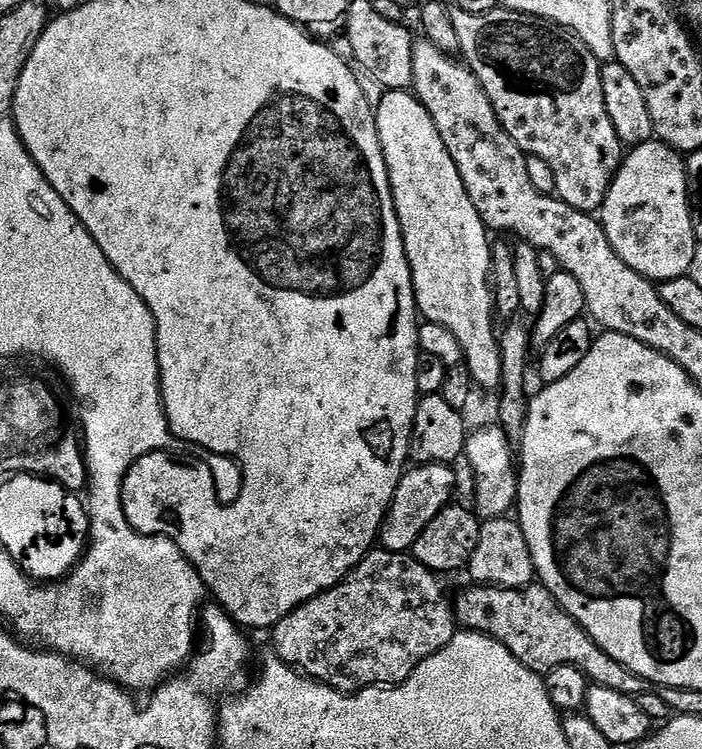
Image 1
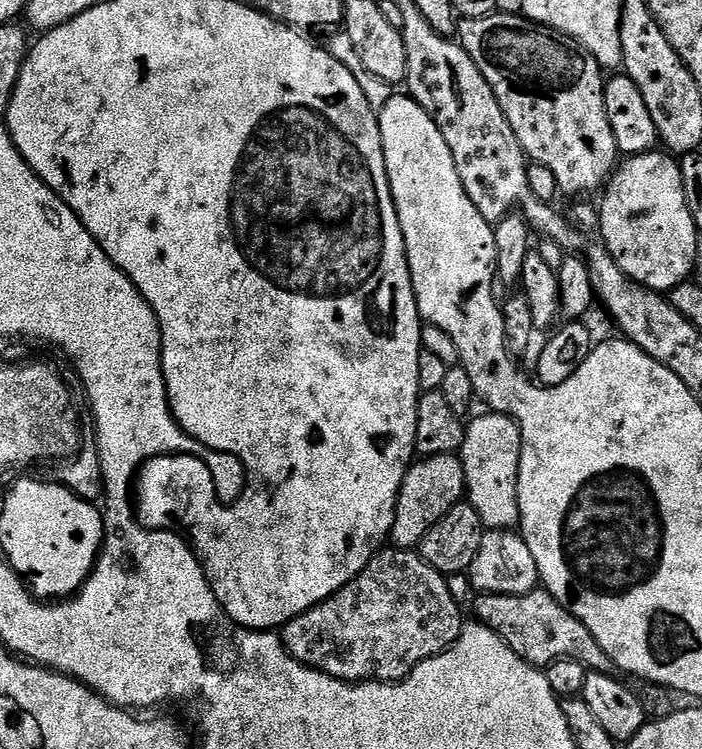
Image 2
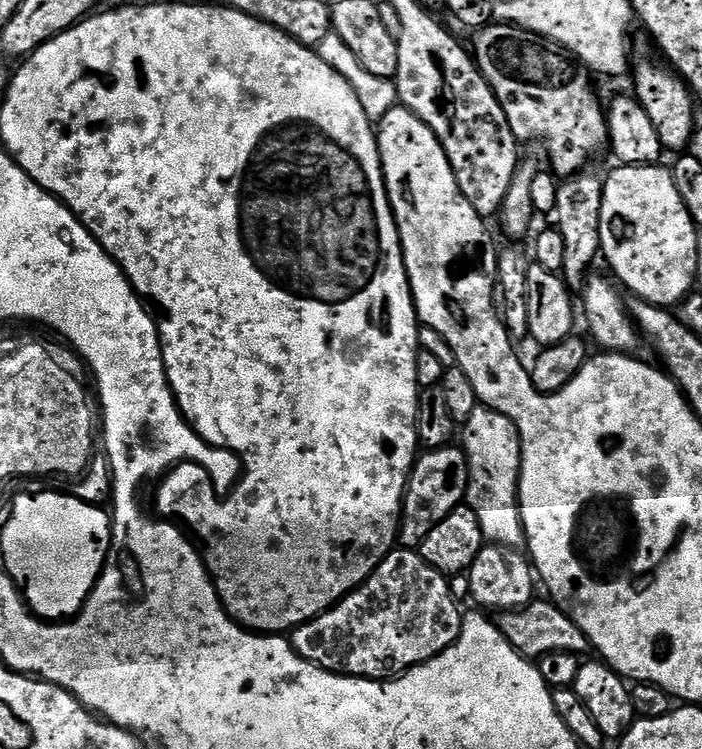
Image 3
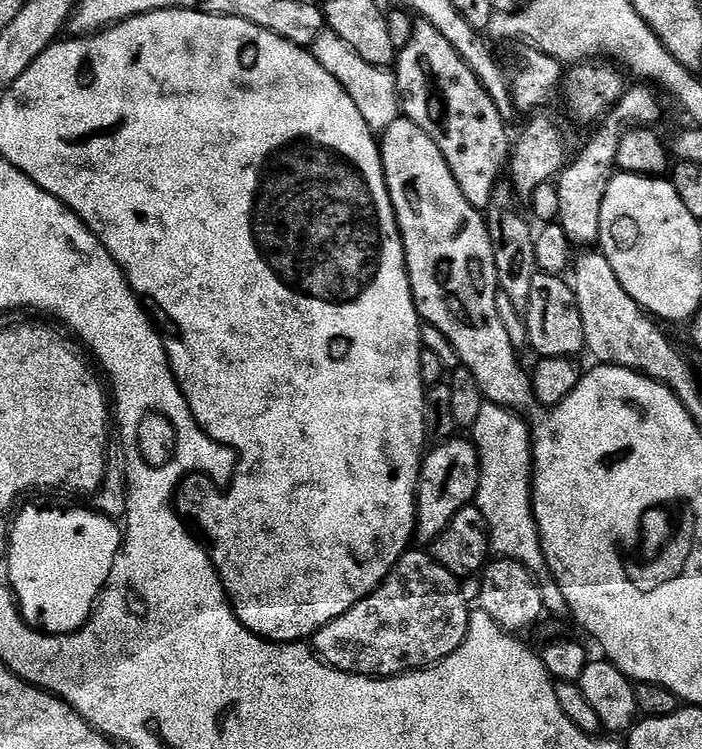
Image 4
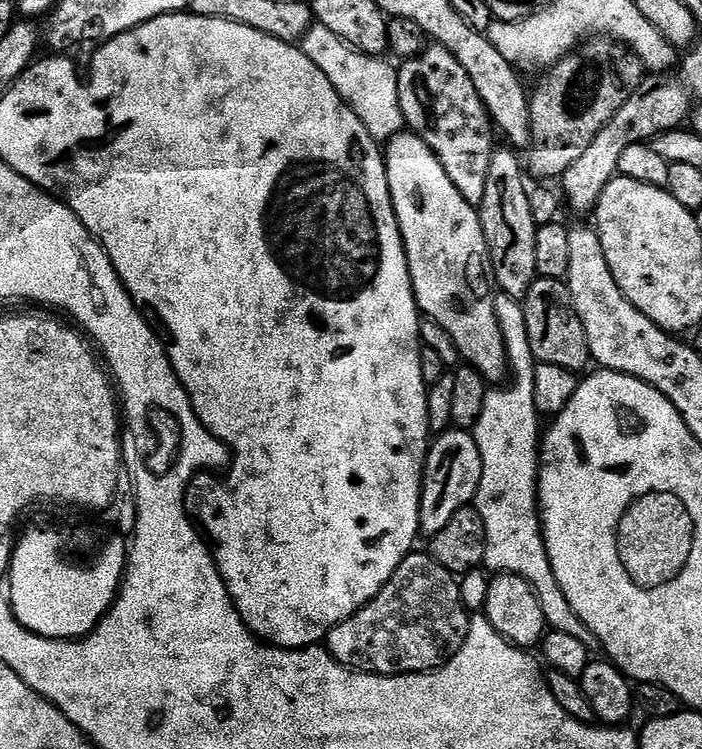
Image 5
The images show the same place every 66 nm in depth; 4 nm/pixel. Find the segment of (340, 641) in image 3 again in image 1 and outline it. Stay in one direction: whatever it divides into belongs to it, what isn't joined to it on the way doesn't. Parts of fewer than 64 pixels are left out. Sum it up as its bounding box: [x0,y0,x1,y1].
[271,550,458,694]

